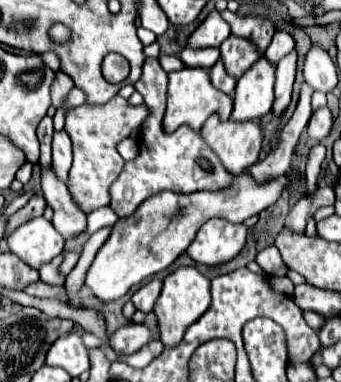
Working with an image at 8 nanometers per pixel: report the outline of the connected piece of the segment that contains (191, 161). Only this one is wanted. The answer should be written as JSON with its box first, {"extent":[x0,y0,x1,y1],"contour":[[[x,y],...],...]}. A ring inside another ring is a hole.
{"extent":[111,58,235,218],"contour":[[[147,58],[143,64],[143,74],[135,82],[135,90],[145,98],[149,116],[141,124],[141,142],[139,142],[139,156],[125,164],[121,176],[111,186],[111,208],[117,212],[119,218],[129,216],[143,200],[159,194],[159,192],[177,192],[177,194],[191,194],[199,190],[219,192],[231,188],[235,176],[227,172],[219,156],[209,148],[203,140],[199,130],[191,126],[181,126],[175,132],[167,134],[163,130],[163,114],[167,101],[168,74],[161,68],[157,58]]]}

